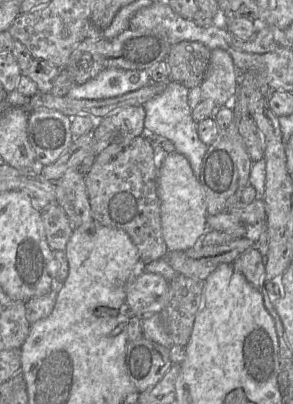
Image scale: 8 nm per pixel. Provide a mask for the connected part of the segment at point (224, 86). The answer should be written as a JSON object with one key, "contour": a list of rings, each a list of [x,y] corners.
{"contour":[[[211,50],[210,64],[200,88],[202,100],[213,100],[217,108],[231,103],[237,91],[237,68],[227,51]]]}

